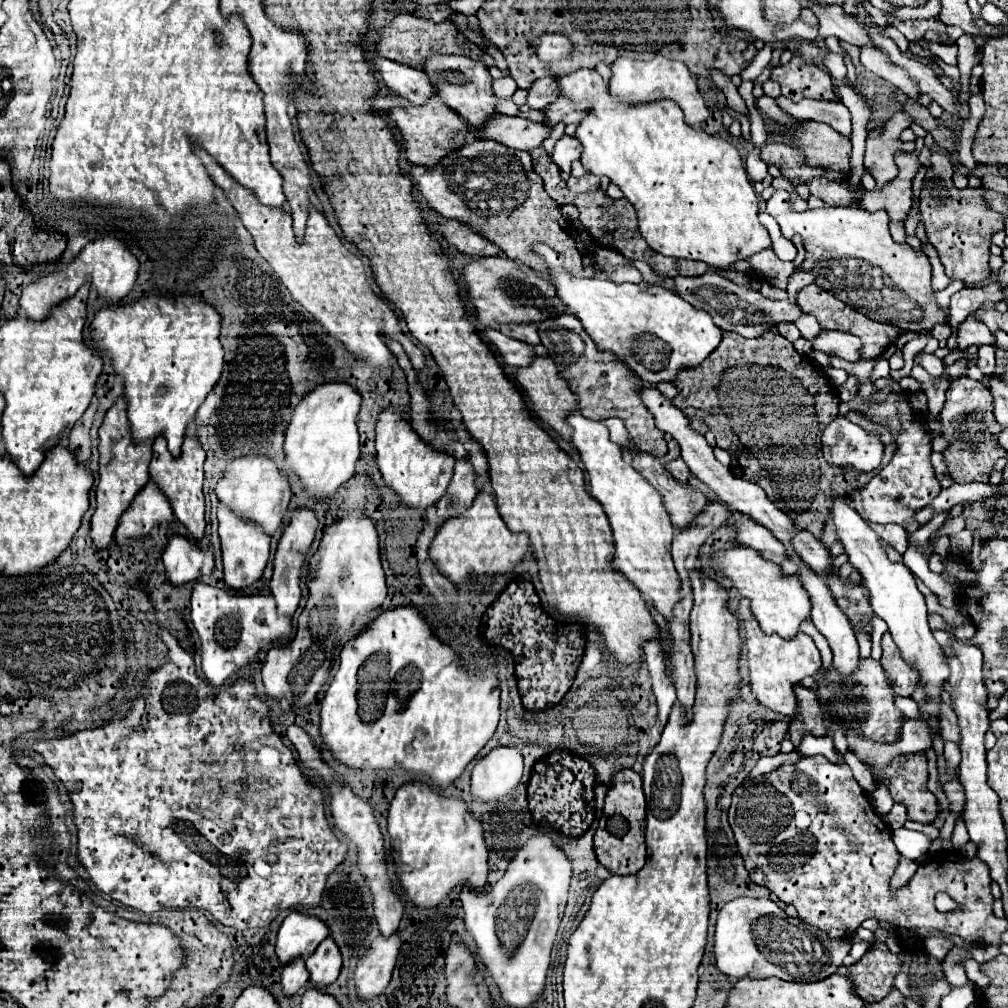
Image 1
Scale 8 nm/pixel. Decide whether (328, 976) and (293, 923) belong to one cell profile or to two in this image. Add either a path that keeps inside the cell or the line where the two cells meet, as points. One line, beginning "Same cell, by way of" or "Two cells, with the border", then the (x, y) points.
Two cells, with the border (305, 959), (309, 958), (316, 951), (316, 948), (318, 948), (318, 946), (329, 935), (331, 935)

